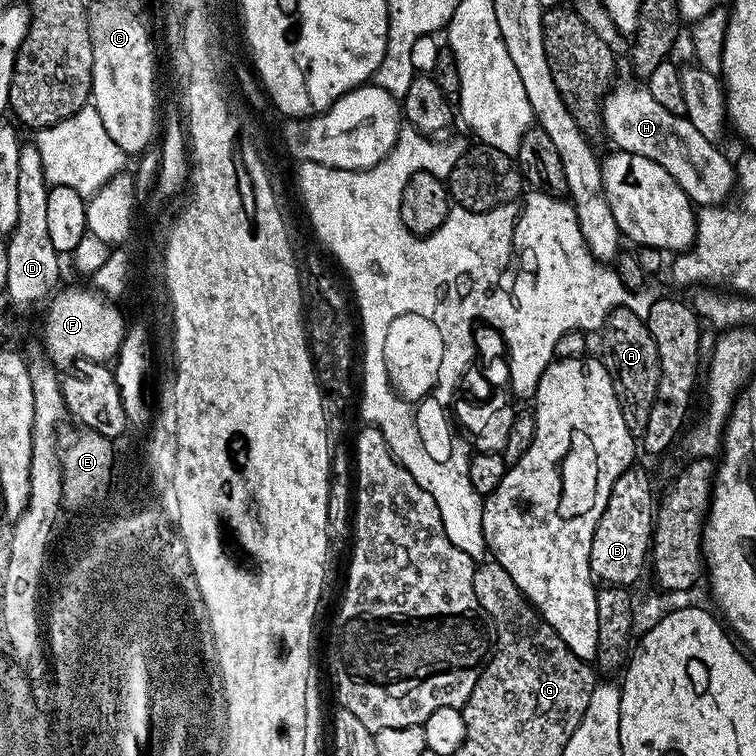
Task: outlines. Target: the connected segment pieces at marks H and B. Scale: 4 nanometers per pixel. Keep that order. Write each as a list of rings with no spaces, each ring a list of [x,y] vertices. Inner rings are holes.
[[[640,82],[617,83],[602,101],[602,128],[608,131],[615,147],[621,152],[642,154],[650,162],[658,162],[696,206],[720,206],[737,187],[733,161],[727,160],[698,130],[688,116],[675,116],[665,110]],[[620,84],[620,85],[619,85]]]
[[[633,466],[628,468],[618,478],[618,482],[614,482],[614,490],[610,494],[610,498],[606,502],[606,510],[602,510],[602,518],[598,518],[598,526],[594,530],[594,538],[590,542],[590,570],[592,571],[593,577],[597,581],[603,582],[608,586],[632,586],[632,583],[640,576],[640,571],[645,571],[646,568],[646,557],[650,552],[650,537],[654,527],[654,496],[652,500],[652,480],[648,477],[648,472],[644,468],[639,466]]]

